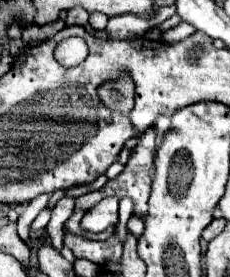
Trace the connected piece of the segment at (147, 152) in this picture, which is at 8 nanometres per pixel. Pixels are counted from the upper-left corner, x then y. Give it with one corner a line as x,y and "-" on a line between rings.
149,127
145,133
139,135
139,143
131,149
129,161
125,169
113,179
107,181
109,195
119,199
131,197
135,209
133,215
139,219
147,217
147,199
151,193
151,169
155,161
155,129

